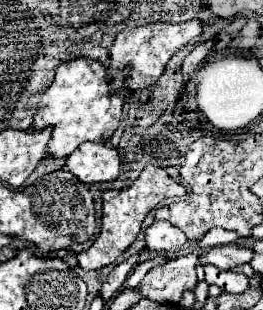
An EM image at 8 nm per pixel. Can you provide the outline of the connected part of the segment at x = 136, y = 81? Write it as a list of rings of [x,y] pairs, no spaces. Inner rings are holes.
[[[191,19],[185,23],[177,23],[177,25],[173,25],[173,23],[149,23],[143,27],[125,29],[115,37],[115,43],[111,47],[109,71],[115,73],[115,71],[129,69],[125,75],[125,87],[131,91],[147,89],[153,83],[157,83],[167,61],[173,57],[173,53],[179,51],[183,45],[187,45],[197,35],[201,35],[201,27],[203,25],[199,19]]]

